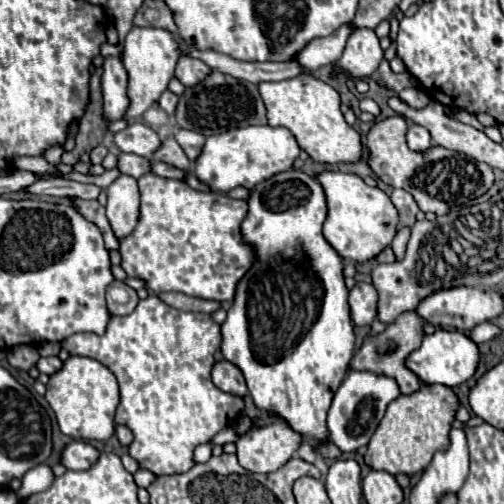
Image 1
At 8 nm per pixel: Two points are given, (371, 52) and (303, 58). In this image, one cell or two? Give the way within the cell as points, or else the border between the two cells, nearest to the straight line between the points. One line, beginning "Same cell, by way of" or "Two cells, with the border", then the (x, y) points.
Two cells, with the border (332, 64), (342, 55), (353, 30)

